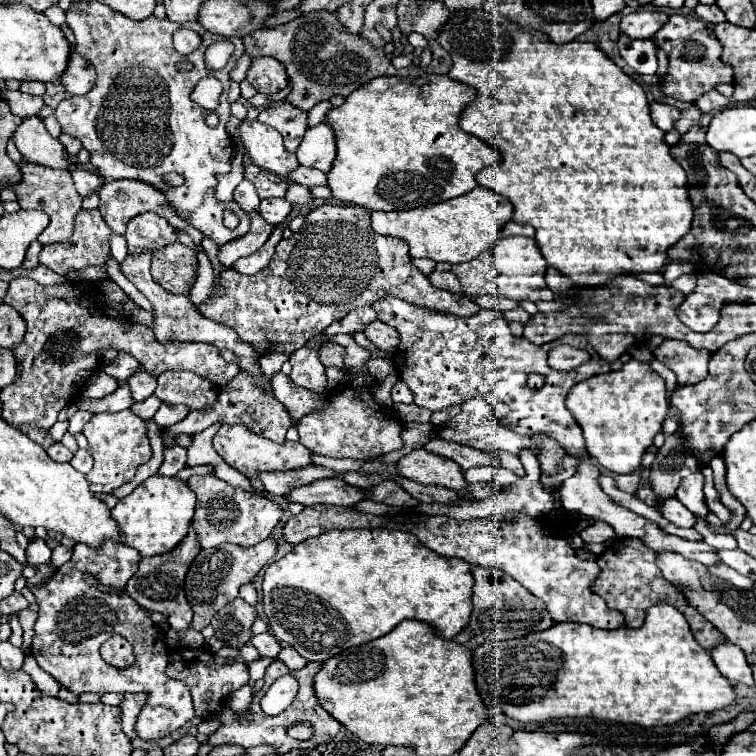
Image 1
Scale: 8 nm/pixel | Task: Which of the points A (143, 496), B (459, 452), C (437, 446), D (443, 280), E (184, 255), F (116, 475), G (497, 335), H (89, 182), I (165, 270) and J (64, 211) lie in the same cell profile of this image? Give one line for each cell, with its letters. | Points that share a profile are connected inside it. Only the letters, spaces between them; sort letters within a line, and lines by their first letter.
A
B C
D
E I
F
G
H
J

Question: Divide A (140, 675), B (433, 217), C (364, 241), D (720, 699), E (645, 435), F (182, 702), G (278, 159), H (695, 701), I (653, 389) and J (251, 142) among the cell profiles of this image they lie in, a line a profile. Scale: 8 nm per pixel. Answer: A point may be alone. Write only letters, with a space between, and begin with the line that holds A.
A F
B
C
D H
E I
G J

